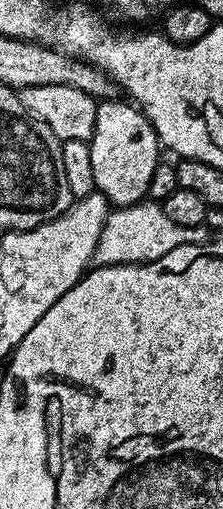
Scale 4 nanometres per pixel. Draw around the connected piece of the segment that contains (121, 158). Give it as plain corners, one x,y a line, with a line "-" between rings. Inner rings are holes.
124,99
103,100
96,111
96,127
88,144
95,190
106,196
111,206
136,205
149,194
152,175
160,163
160,142
141,109

